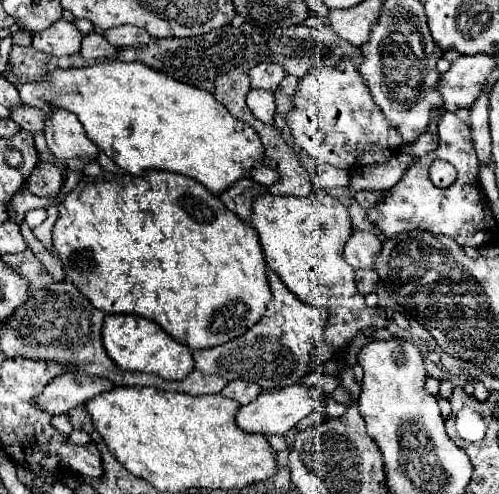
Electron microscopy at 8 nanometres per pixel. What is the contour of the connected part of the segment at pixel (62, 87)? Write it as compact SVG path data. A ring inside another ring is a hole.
M104 61L82 69L54 69L36 81L24 83L20 87L20 97L22 103L38 107L46 113L50 113L52 107L74 113L84 125L86 135L126 173L138 177L150 169L180 173L202 183L216 195L218 191L224 191L224 187L230 187L230 183L246 177L246 171L258 165L264 151L258 133L248 123L222 109L208 91L184 85L140 61Z

